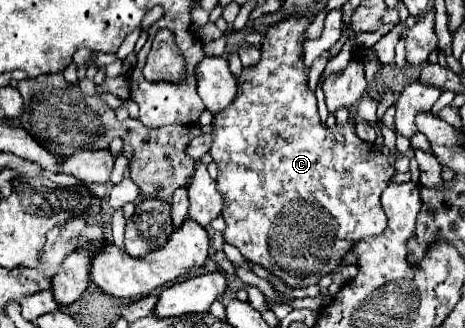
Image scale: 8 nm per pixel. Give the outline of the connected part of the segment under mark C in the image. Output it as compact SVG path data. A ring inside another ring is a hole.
M292 17L288 21L282 21L278 25L272 25L266 33L266 39L262 43L262 59L260 63L254 67L254 69L244 69L242 75L240 75L240 91L234 99L234 103L230 107L226 107L226 111L220 111L214 115L214 141L212 141L212 147L210 147L210 155L212 159L216 161L218 165L218 179L216 179L216 185L220 187L224 199L226 199L226 207L224 207L224 221L226 221L226 231L224 231L224 239L226 243L234 245L240 249L240 253L264 267L270 275L278 277L284 285L288 285L290 289L296 289L296 287L308 287L308 285L318 285L318 275L330 275L334 269L338 269L338 265L342 263L344 255L352 249L354 243L358 243L360 239L364 237L370 237L370 235L380 235L386 225L388 225L388 219L384 215L384 209L382 209L382 203L380 203L380 195L382 191L388 187L390 183L390 177L396 173L394 171L394 165L390 163L390 159L380 151L376 149L376 145L370 145L370 143L364 143L356 131L354 131L354 121L350 121L348 125L340 127L340 125L334 125L334 127L326 127L324 123L320 123L320 117L318 117L318 107L316 107L316 95L308 89L308 79L304 75L304 69L302 69L302 33L306 29L306 25L310 23L312 17ZM286 271L292 271L292 273L300 273L304 277L286 277Z

